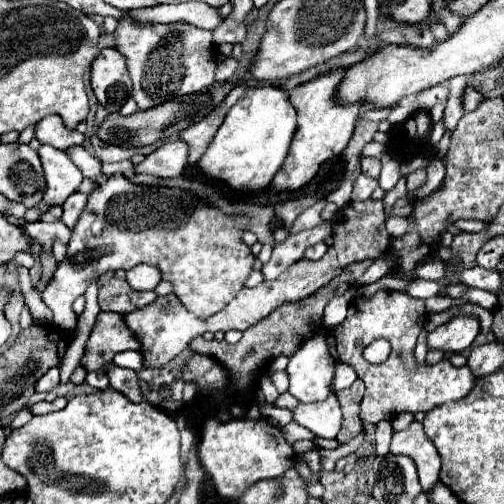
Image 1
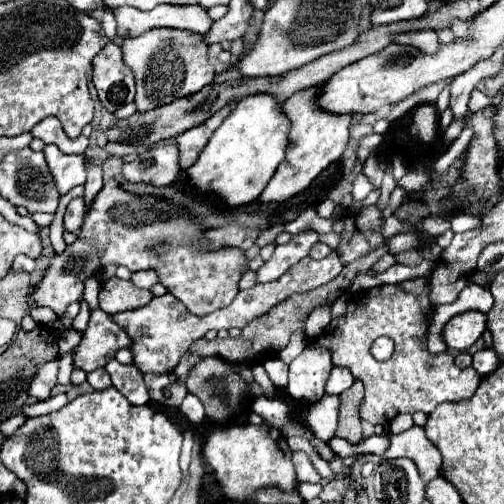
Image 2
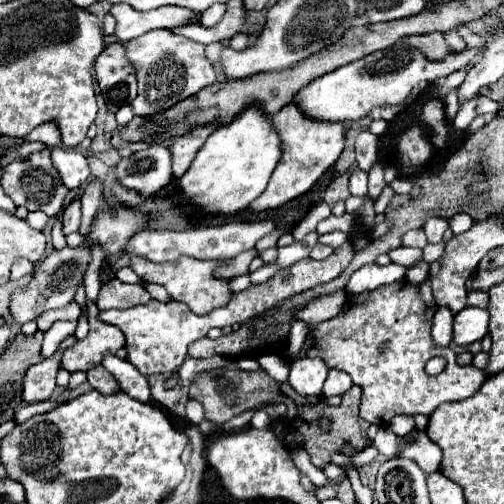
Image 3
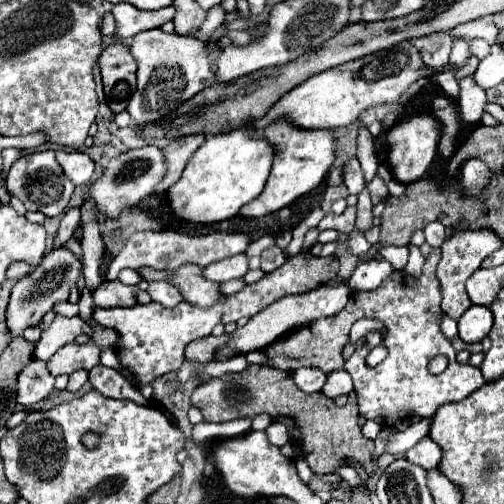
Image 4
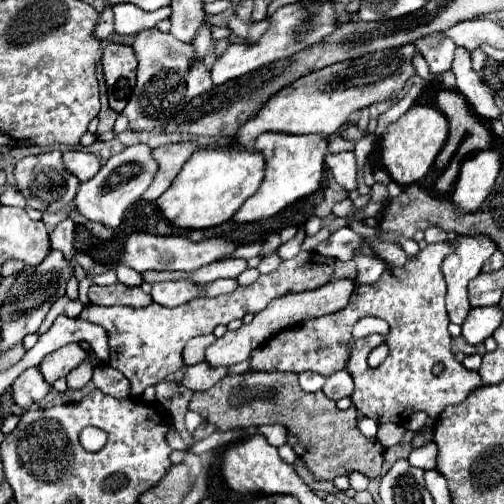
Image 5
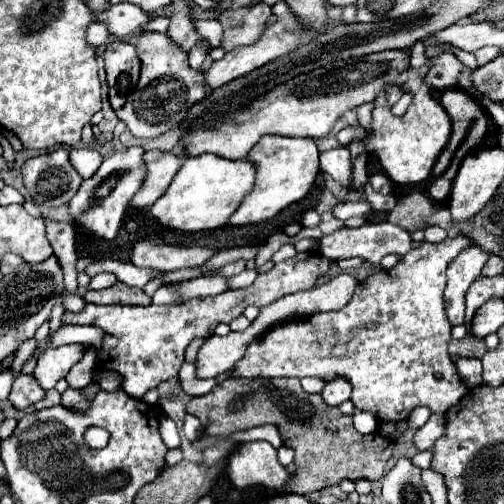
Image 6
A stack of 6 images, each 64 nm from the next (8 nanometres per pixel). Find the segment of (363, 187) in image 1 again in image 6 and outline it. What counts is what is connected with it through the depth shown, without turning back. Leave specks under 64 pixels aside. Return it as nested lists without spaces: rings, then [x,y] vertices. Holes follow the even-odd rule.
[[[336,148],[320,154],[322,172],[330,174],[340,186],[348,188],[352,182],[352,160],[348,148]]]

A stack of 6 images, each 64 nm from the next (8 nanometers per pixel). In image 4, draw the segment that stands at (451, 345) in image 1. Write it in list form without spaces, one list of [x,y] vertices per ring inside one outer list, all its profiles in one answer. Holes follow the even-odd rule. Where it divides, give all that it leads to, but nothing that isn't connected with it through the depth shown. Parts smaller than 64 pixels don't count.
[[[470,306],[458,320],[458,336],[468,342],[480,342],[492,328],[492,312],[488,306]]]

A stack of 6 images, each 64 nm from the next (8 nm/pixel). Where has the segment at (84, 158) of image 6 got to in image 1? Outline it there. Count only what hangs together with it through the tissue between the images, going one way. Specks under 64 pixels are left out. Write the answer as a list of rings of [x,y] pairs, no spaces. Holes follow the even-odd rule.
[[[40,146],[38,150],[42,168],[44,168],[44,178],[46,178],[46,190],[44,190],[44,198],[42,198],[42,206],[34,206],[28,208],[24,218],[28,222],[36,222],[40,220],[40,216],[44,212],[48,212],[48,208],[52,204],[64,204],[66,198],[76,192],[76,188],[82,182],[82,172],[74,166],[74,162],[68,158],[66,152],[54,148],[54,146]]]

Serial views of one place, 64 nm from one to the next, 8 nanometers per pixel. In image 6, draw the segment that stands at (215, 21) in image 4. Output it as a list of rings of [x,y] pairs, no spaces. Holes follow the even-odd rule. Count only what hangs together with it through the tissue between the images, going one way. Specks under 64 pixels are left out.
[[[200,38],[200,40],[198,40],[198,44],[196,44],[196,46],[190,50],[190,54],[188,54],[190,68],[200,70],[202,62],[204,62],[204,60],[206,60],[206,56],[208,56],[208,48],[210,48],[208,40],[206,40],[206,38]]]

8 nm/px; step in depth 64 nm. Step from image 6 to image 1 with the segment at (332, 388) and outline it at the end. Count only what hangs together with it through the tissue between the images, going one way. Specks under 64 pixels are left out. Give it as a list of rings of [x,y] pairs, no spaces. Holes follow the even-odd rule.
[[[338,362],[338,364],[336,364],[336,374],[334,374],[332,390],[334,390],[334,392],[344,390],[344,388],[348,388],[356,378],[358,378],[358,376],[356,376],[356,370],[354,370],[350,364]]]

